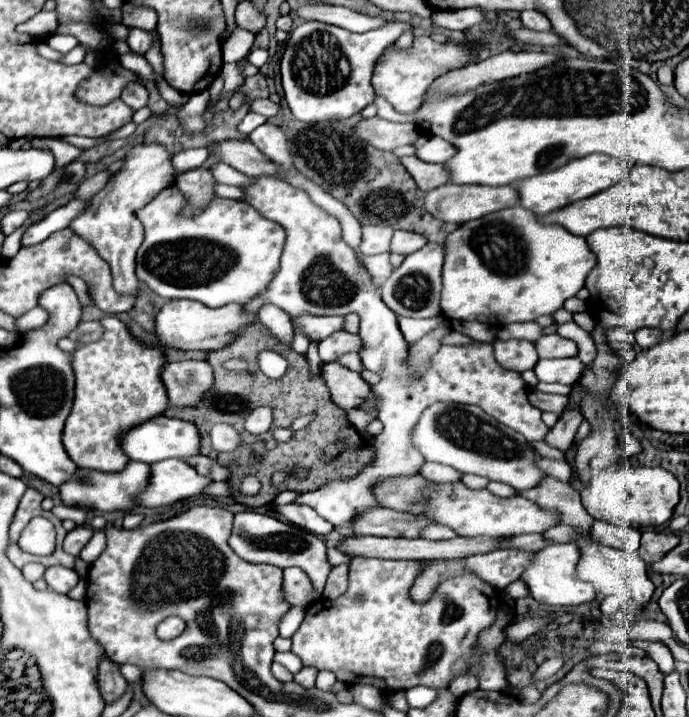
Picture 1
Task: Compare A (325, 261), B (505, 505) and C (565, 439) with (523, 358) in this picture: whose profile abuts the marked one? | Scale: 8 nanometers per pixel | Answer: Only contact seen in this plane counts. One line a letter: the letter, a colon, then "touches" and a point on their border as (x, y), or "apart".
A: touches (500, 364)
B: apart
C: apart

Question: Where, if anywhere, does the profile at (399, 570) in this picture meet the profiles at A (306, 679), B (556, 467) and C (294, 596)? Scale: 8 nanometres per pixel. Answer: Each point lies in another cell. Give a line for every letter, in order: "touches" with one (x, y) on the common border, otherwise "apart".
A: touches (312, 667)
B: apart
C: touches (313, 601)

